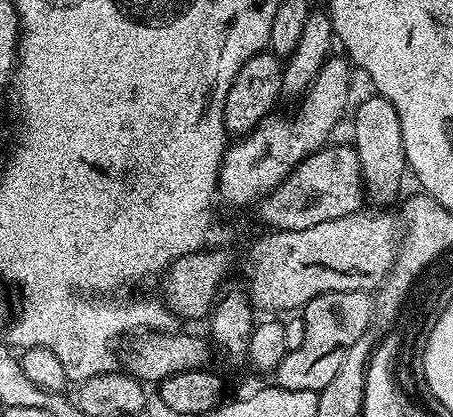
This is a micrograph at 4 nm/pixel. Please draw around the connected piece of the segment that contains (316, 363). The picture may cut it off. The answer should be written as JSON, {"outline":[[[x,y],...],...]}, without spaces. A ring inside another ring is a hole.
{"outline":[[[336,291],[335,293],[323,293],[315,297],[307,305],[307,338],[291,354],[287,354],[279,361],[271,372],[272,382],[283,389],[304,389],[306,391],[320,392],[335,376],[346,356],[347,349],[363,337],[370,330],[369,322],[374,322],[374,296],[363,291]]]}

